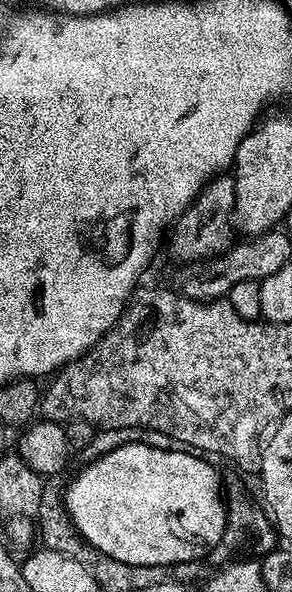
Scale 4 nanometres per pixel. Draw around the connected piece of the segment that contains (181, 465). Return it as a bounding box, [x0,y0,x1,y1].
[63,441,227,567]

